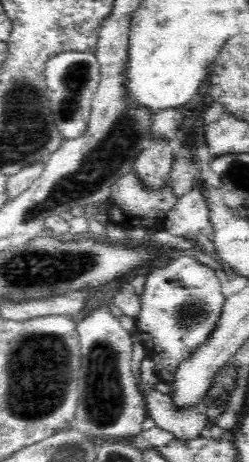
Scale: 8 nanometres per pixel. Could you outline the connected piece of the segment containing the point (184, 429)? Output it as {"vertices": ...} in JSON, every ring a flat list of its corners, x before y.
{"vertices":[[145,356,139,367,139,392,145,397,150,419,155,420,156,427,170,432,177,440,193,440,205,433,209,425,205,414,206,405,200,404,189,410,179,410,173,399,156,389,159,384,158,372,153,360]]}

